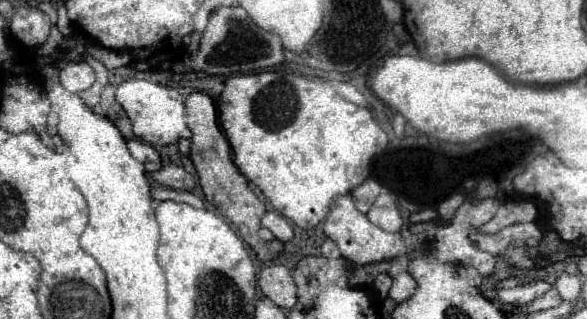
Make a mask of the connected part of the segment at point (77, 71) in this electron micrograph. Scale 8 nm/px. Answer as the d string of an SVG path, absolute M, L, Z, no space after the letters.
M83 60L83 62L69 62L63 70L61 70L61 84L67 92L83 92L87 88L93 86L95 82L95 72L93 68Z

